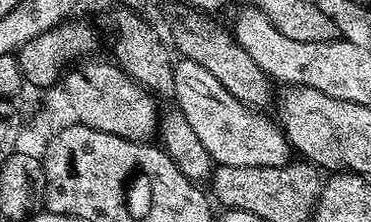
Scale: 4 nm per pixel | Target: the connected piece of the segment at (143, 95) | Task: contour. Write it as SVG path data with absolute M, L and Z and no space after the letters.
M92 59L73 64L63 74L63 78L68 80L68 93L72 98L72 105L75 106L76 113L83 118L83 125L94 131L118 135L127 141L144 143L155 138L162 116L162 109L156 106L157 98L147 89L137 85L111 60L88 60Z

